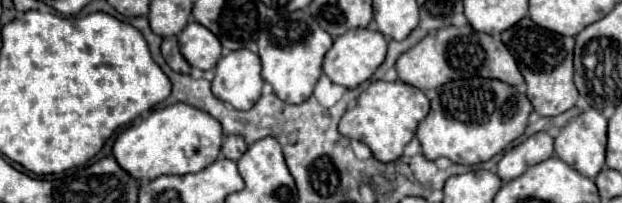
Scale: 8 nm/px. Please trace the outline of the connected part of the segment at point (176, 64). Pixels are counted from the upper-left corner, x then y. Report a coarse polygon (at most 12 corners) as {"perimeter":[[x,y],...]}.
{"perimeter":[[163,40],[161,54],[165,62],[181,74],[189,74],[191,66],[179,52],[177,40]]}

